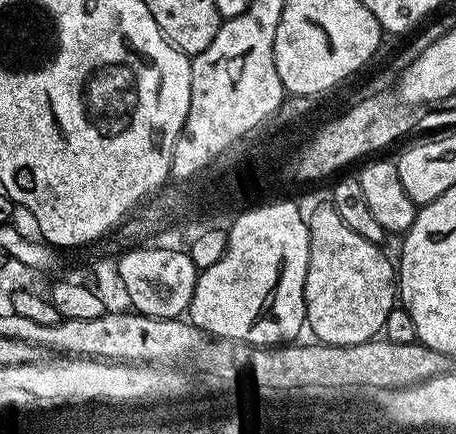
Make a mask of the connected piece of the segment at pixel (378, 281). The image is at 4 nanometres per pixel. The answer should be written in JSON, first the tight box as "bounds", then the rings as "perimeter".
{"bounds":[305,203,397,346],"perimeter":[[[330,203],[323,204],[309,212],[307,222],[309,238],[309,266],[305,278],[305,302],[307,303],[306,327],[316,341],[333,346],[353,346],[366,340],[376,339],[384,331],[386,319],[397,307],[397,268],[387,261],[387,256],[380,245],[361,238],[337,214]]]}

